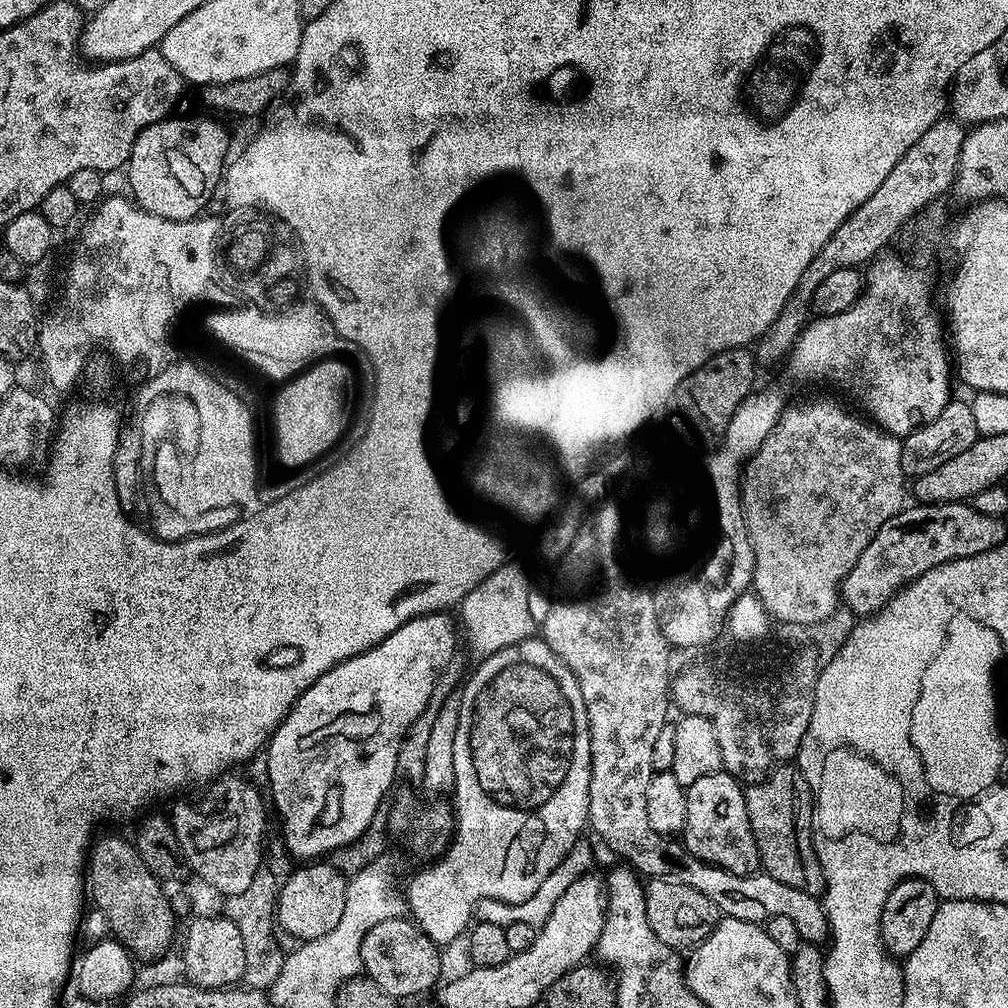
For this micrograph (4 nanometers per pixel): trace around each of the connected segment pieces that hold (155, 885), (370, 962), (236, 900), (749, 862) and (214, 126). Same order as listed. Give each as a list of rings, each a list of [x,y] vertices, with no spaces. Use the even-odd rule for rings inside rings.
[[[104,836],[99,840],[100,837],[91,845],[90,859],[86,864],[91,903],[105,916],[109,933],[137,961],[162,959],[176,932],[176,916],[172,913],[167,894],[160,889],[163,888],[161,881],[146,870],[146,862],[142,862],[129,837],[127,840],[124,836]]]
[[[405,917],[385,920],[368,930],[361,944],[363,973],[397,1000],[429,992],[439,983],[441,952],[428,936]],[[414,954],[420,954],[414,958]]]
[[[269,839],[261,851],[260,866],[254,874],[254,879],[242,893],[225,899],[222,914],[238,928],[245,951],[245,965],[241,981],[253,991],[271,989],[278,978],[285,960],[285,951],[280,950],[274,942],[272,928],[275,927],[276,900],[279,896],[280,877],[291,871],[291,857],[287,853],[283,841]]]
[[[723,770],[706,774],[686,788],[686,826],[682,843],[690,854],[734,874],[751,876],[760,868],[760,855],[746,814],[745,789],[741,781]]]
[[[176,114],[167,120],[159,120],[146,126],[146,130],[138,134],[126,165],[128,184],[132,187],[131,199],[147,215],[157,216],[163,220],[194,220],[201,215],[207,209],[204,207],[207,206],[212,191],[215,188],[217,191],[221,187],[226,161],[229,159],[228,132],[216,121],[219,119],[209,118],[207,115],[204,115],[205,117],[180,115]]]

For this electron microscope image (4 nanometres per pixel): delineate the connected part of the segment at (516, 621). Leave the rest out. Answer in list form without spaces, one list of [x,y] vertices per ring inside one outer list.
[[[507,564],[490,574],[461,601],[458,608],[462,618],[460,626],[471,650],[478,657],[487,658],[531,637],[534,623],[527,606],[529,591],[525,574],[514,564]]]

